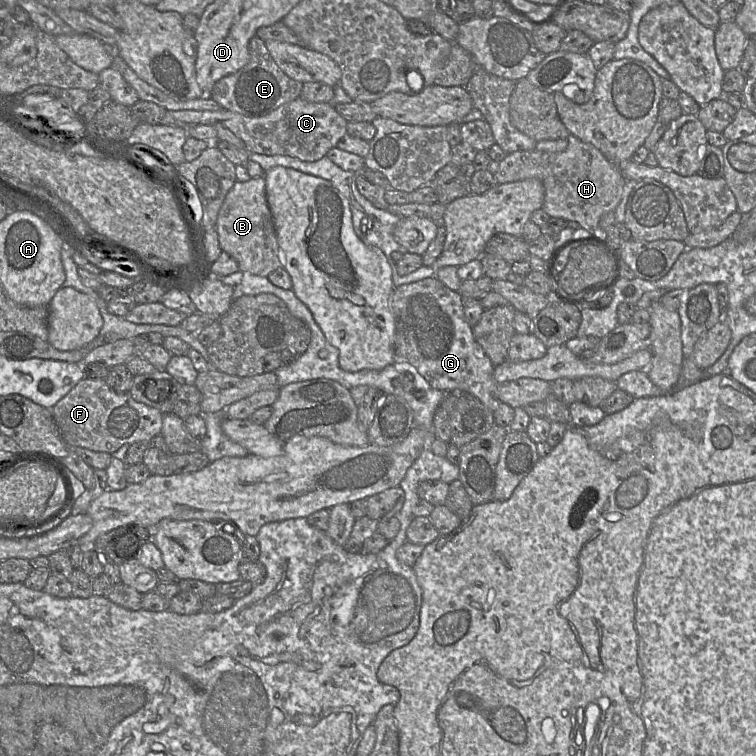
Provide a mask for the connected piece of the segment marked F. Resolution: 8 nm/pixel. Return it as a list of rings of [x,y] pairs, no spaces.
[[[83,378],[51,408],[60,435],[69,448],[82,447],[112,454],[125,444],[149,442],[161,433],[164,414],[135,401],[129,393],[116,393],[105,379]]]

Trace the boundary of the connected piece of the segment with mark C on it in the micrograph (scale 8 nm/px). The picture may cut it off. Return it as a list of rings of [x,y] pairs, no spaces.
[[[297,98],[281,105],[274,111],[259,117],[248,117],[227,109],[217,111],[167,110],[160,124],[189,129],[196,125],[221,123],[240,138],[248,152],[266,156],[283,155],[302,161],[314,162],[336,147],[347,133],[347,121],[329,103],[307,102]]]

